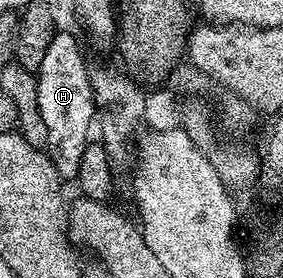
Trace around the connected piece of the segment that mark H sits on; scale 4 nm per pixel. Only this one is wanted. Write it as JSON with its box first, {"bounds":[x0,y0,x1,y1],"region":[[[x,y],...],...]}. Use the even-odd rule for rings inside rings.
{"bounds":[37,32,97,179],"region":[[[57,32],[53,36],[53,44],[49,44],[45,60],[41,60],[37,77],[37,102],[41,108],[41,120],[45,120],[47,129],[45,149],[50,154],[60,179],[78,179],[81,156],[92,137],[91,128],[93,132],[97,109],[93,88],[90,86],[89,62],[83,59],[83,50],[73,35]]]}

